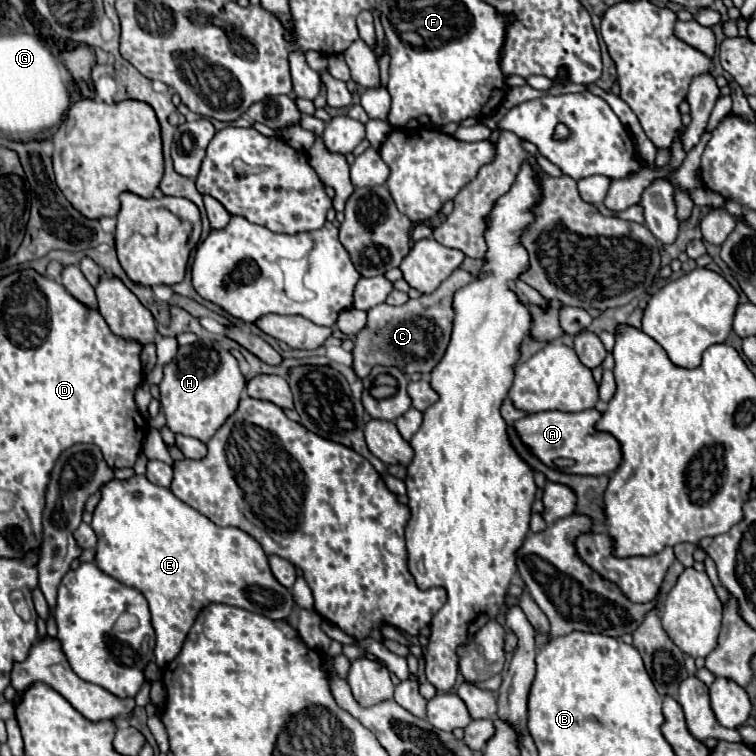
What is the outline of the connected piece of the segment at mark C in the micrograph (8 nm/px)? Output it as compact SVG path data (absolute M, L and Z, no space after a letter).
M456 269L434 293L422 295L420 299L410 299L406 305L392 307L392 305L376 305L368 311L368 323L362 333L354 335L354 371L362 379L370 373L370 369L378 365L396 365L408 373L424 373L430 375L432 369L440 363L446 353L452 321L454 321L454 293L464 285L476 281L478 277Z

